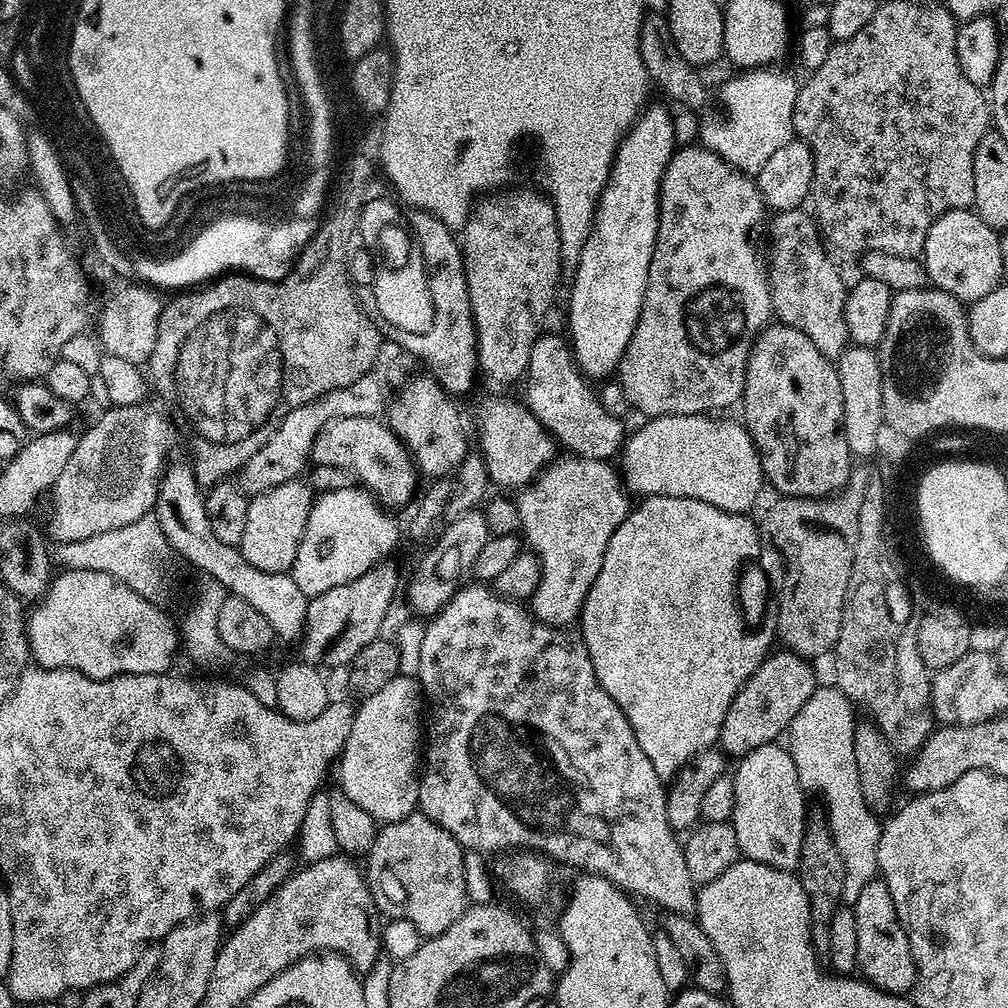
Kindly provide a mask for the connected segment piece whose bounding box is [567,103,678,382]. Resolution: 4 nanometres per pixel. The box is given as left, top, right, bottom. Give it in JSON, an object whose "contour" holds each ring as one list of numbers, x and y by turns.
{"contour":[[654,104,645,107,620,141,620,148,612,163,612,173,608,175,608,184,602,190,596,207,596,217,586,238,586,246,582,246,582,254,576,263,576,277,572,280,572,293,568,296,567,335,570,337,572,359,585,377,596,382,611,377,608,375,611,372,613,375,619,369,620,359,628,352,630,342,637,335,650,274,650,258,654,255,659,228,660,183,667,164,678,148,676,124,671,114,662,105]]}

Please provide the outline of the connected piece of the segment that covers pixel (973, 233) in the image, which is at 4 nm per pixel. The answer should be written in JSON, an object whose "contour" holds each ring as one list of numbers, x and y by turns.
{"contour":[[966,208,942,214,942,218,930,226,922,263,928,272,929,281,961,302,986,298,986,294,998,287,1006,276,1006,269,1002,266,1000,232,986,226,986,222,982,222,975,211]]}

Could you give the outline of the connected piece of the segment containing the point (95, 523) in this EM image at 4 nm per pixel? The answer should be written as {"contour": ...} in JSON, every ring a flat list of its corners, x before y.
{"contour":[[151,403,135,404,134,406,115,406,109,407,109,412,104,412,82,435,77,439,74,446,74,454,70,458,70,462,66,462,66,467,62,469,62,474,58,474,58,482,50,489,50,497,52,496,52,521,49,522,47,531,52,531,51,539,59,543,78,542,79,540,91,538,94,535,106,535,112,530,116,530,120,526,127,526,130,522,137,522,138,518,151,513,156,507,156,495,160,489,160,477,163,476,166,467,166,459,164,455,168,452,168,447,172,444,172,424,173,421,163,416,156,408,151,408]]}

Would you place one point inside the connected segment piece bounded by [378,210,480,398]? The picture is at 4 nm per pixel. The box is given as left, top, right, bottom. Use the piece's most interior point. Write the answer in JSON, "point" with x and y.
{"point":[434,270]}

